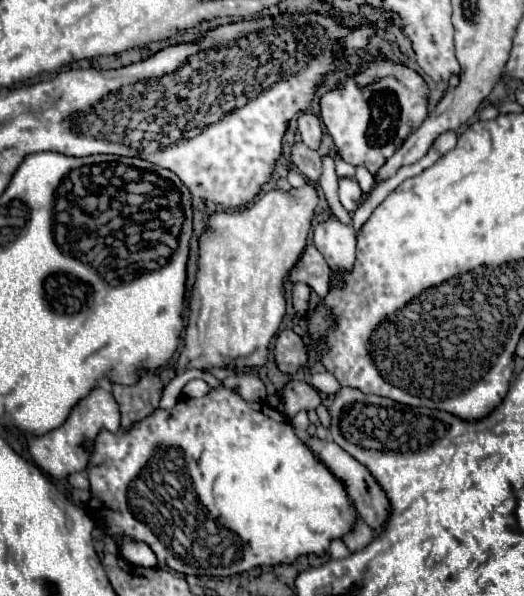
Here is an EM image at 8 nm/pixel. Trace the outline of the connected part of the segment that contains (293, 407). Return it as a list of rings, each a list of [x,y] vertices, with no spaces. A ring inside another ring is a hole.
[[[290,382],[286,384],[282,398],[286,402],[286,418],[294,418],[296,412],[300,410],[316,410],[322,404],[320,392],[312,388],[306,382]]]

